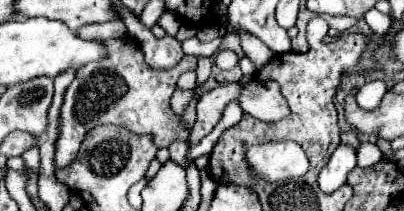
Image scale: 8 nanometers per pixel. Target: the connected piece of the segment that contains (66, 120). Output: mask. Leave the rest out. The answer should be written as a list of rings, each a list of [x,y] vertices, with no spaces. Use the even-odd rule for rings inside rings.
[[[134,38],[108,40],[108,58],[78,70],[74,82],[66,90],[60,112],[60,138],[56,142],[56,168],[64,168],[76,158],[86,132],[94,128],[96,122],[118,122],[118,126],[124,126],[130,132],[150,134],[158,148],[168,148],[172,142],[188,144],[190,128],[180,114],[174,114],[170,96],[180,74],[192,68],[196,68],[196,58],[184,56],[182,62],[170,70],[154,70],[144,62],[144,54]]]

